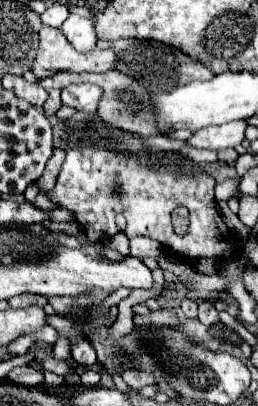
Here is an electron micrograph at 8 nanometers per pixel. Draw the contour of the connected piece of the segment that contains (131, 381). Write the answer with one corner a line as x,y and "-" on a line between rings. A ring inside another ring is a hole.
124,371
122,373
122,379
126,381
126,385
128,387
132,387
132,389
140,389
140,387
146,387
146,385
150,385
150,383
154,383
154,377
150,377
150,375
146,375
146,373
140,373
140,371

